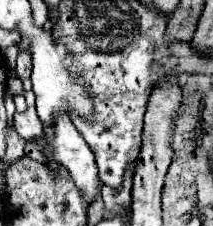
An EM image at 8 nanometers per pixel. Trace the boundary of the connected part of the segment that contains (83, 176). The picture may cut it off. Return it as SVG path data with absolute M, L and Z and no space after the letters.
M56 113L56 115L54 115L52 129L54 129L54 135L52 135L52 137L42 135L42 137L38 137L38 139L28 141L24 153L26 153L28 157L40 161L40 163L48 163L48 161L62 163L62 165L70 171L74 183L82 189L84 199L86 199L88 203L94 203L96 193L98 193L98 167L94 167L94 155L92 155L88 143L86 143L84 137L80 135L80 131L72 125L72 121L70 121L70 117L68 117L66 113Z

